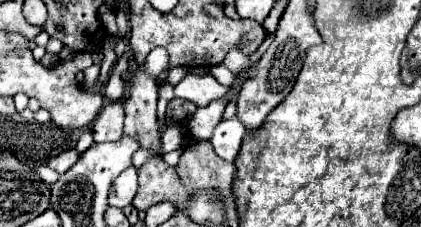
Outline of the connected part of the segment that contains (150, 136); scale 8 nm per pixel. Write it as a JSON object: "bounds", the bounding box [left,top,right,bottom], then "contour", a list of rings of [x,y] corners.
{"bounds":[124,47,168,153],"contour":[[[156,47],[148,53],[144,65],[138,65],[136,71],[132,71],[130,79],[126,81],[128,85],[128,97],[124,99],[124,109],[126,109],[126,121],[124,121],[124,135],[132,135],[140,139],[140,147],[146,147],[154,153],[160,151],[160,135],[158,135],[158,117],[156,117],[156,101],[158,101],[158,77],[168,69],[168,51],[164,47]]]}

